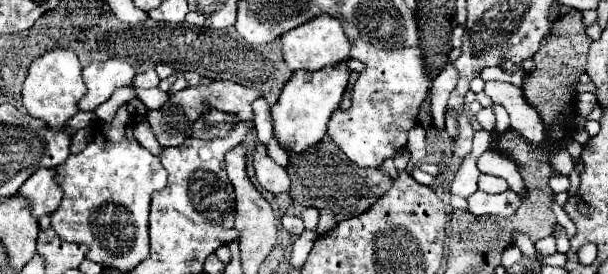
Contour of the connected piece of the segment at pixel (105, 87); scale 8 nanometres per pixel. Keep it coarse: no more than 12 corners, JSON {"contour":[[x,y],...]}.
{"contour":[[121,59],[83,69],[81,111],[93,111],[115,89],[131,85],[137,69]]}

